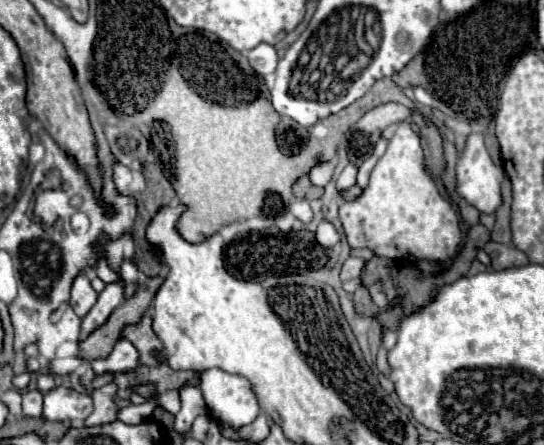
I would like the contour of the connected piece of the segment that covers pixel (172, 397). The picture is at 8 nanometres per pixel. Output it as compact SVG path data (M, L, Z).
M167 391L165 395L161 395L161 397L157 397L157 403L161 403L169 413L177 413L179 411L179 397L177 397L177 393L175 391Z

